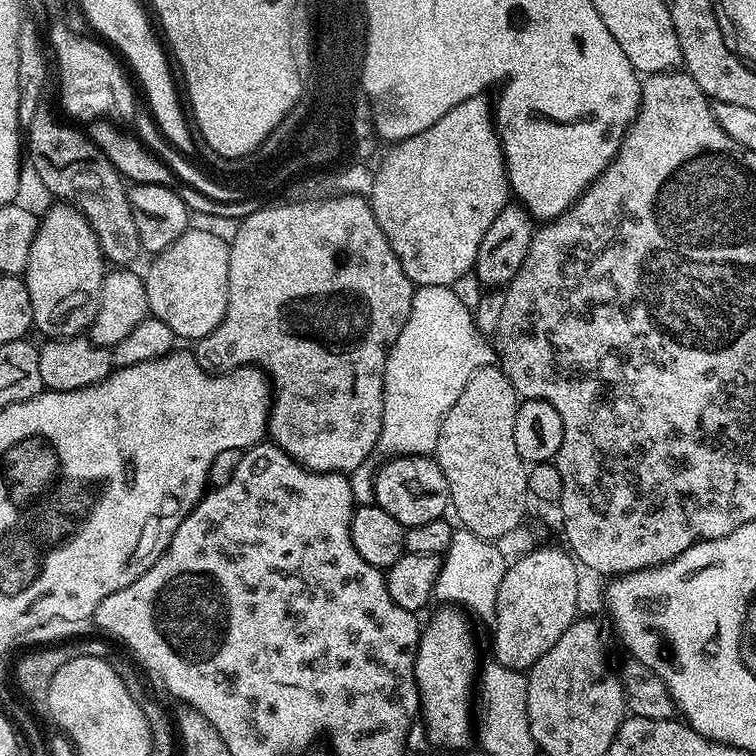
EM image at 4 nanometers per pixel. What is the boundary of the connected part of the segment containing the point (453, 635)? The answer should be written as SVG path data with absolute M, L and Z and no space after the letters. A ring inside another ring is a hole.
M440 606L440 609L429 618L428 624L423 625L420 633L420 645L416 647L416 687L420 689L420 710L419 715L424 716L422 727L426 733L427 739L432 740L440 748L464 748L468 743L474 740L474 689L478 684L478 664L476 668L476 640L472 637L472 628L468 625L469 617L463 611L454 606Z

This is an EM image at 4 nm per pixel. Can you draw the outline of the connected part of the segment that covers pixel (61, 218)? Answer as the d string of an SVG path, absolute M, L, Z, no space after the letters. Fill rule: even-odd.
M56 202L53 205L45 216L39 217L36 233L30 242L30 258L26 258L22 279L30 294L30 310L35 331L40 331L44 338L67 338L87 333L95 324L102 282L106 275L106 261L98 238L82 213L71 204Z

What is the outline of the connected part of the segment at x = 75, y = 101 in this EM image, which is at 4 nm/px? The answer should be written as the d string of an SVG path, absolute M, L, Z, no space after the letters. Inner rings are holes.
M52 20L48 24L46 40L49 45L52 43L50 52L56 55L56 68L60 71L60 104L73 116L73 121L128 120L136 112L137 93L133 81L117 53L107 43L88 36L79 36L64 20Z

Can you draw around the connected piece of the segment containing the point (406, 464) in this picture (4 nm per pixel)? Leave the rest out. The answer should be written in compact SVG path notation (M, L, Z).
M394 456L383 462L385 464L381 468L377 467L374 472L376 482L374 502L382 510L386 510L386 514L390 514L390 518L394 518L399 524L404 525L405 529L409 529L414 526L422 526L422 522L434 522L441 519L449 511L448 483L444 477L444 471L440 469L440 465L432 456Z

